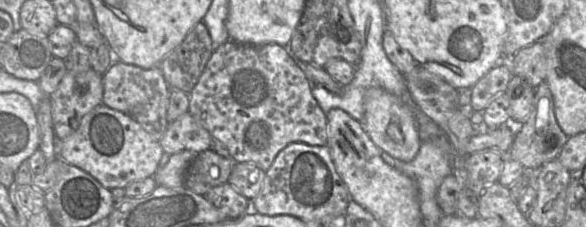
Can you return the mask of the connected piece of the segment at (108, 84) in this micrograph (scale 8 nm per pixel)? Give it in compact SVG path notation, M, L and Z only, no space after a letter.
M117 62L103 75L102 104L132 117L157 141L160 141L168 127L169 96L170 87L160 67L142 69L135 65Z

